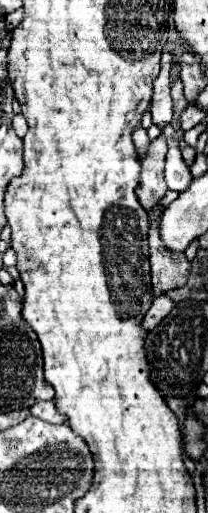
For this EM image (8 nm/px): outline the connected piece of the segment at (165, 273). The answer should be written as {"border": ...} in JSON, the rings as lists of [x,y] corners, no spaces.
{"border":[[[150,222],[150,264],[152,264],[152,290],[154,296],[162,296],[170,290],[182,288],[188,282],[190,262],[184,252],[176,254],[174,250],[164,250],[160,242],[160,222]]]}

